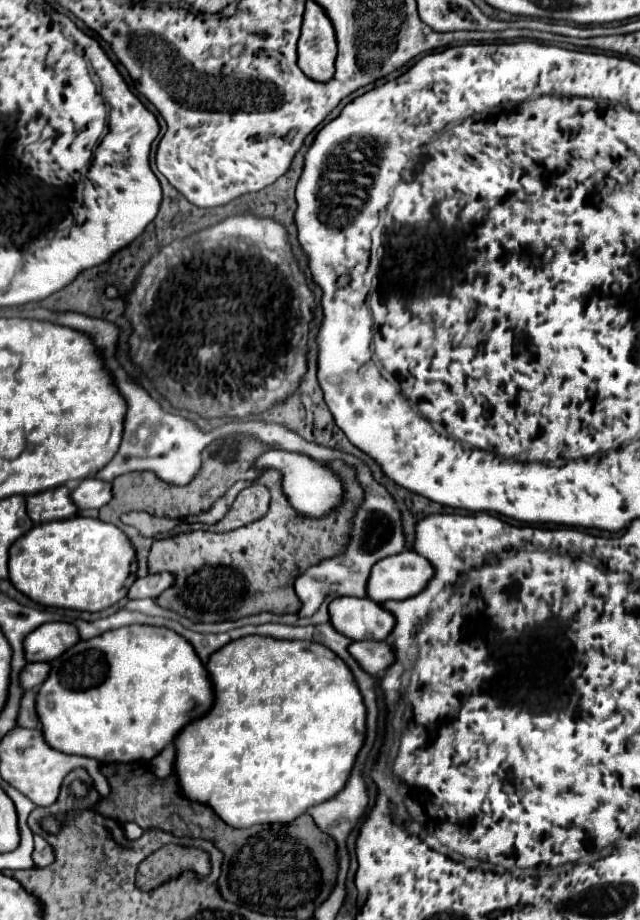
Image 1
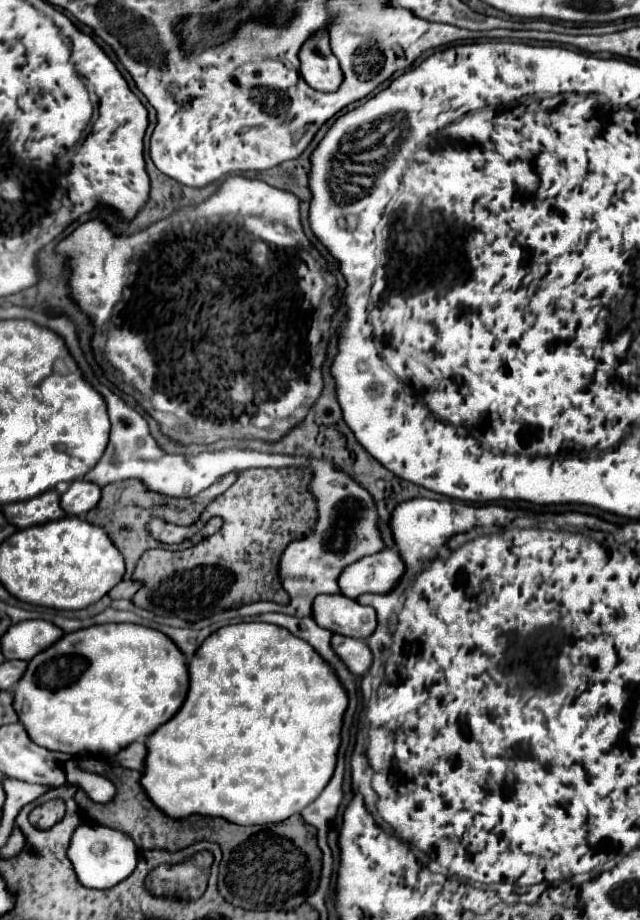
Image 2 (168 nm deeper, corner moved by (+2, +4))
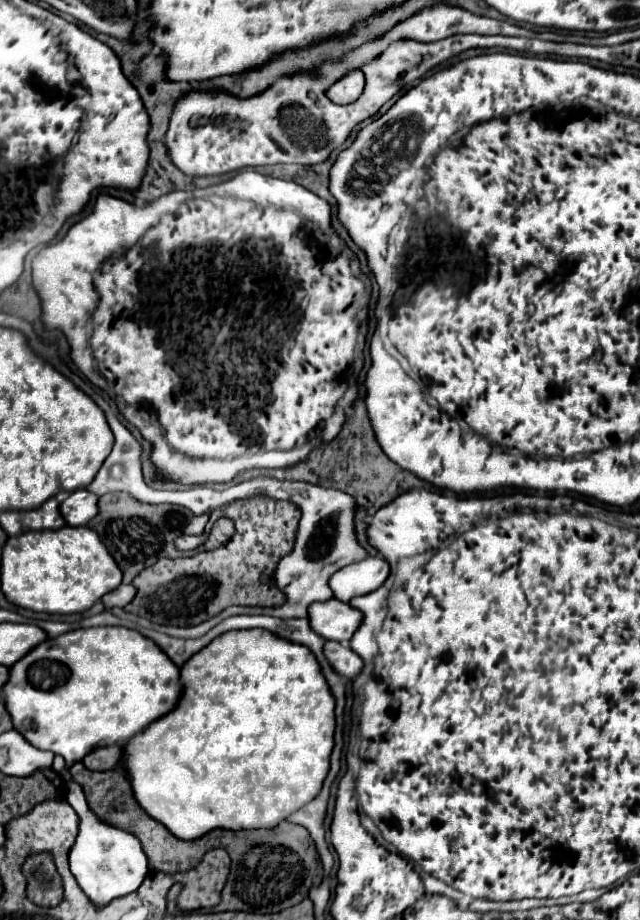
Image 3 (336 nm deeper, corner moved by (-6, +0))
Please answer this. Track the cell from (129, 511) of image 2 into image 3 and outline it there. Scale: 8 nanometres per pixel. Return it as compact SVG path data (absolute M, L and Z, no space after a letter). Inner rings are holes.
M107 493L99 497L99 515L89 523L109 549L113 559L123 571L123 583L131 583L137 573L145 567L151 567L161 557L183 557L181 551L175 549L173 539L187 533L201 533L209 511L203 515L193 515L189 509L181 505L147 505L133 499L129 493Z

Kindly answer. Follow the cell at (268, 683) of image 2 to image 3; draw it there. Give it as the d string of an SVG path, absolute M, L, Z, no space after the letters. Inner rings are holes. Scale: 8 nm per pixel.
M237 629L231 633L223 633L221 637L213 639L207 647L203 647L203 651L199 651L181 667L181 675L183 675L183 695L179 699L179 707L175 707L171 715L159 719L159 723L153 723L151 729L135 735L135 739L127 743L127 749L131 749L131 759L127 761L127 769L131 775L135 799L155 821L163 823L175 837L181 837L185 841L199 839L199 835L205 835L207 831L217 827L219 829L271 829L319 795L329 771L329 757L335 745L335 739L333 739L335 697L331 695L331 687L327 685L327 679L319 667L319 661L315 659L315 655L311 655L309 647L303 647L301 643L289 643L289 639L273 635L271 631L265 631L265 629Z

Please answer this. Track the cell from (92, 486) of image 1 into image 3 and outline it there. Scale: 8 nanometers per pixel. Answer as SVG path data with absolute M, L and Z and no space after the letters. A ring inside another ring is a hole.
M77 489L73 491L63 503L61 503L61 513L65 515L67 525L87 525L97 513L99 497L87 489Z

